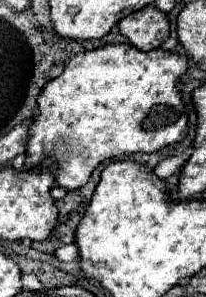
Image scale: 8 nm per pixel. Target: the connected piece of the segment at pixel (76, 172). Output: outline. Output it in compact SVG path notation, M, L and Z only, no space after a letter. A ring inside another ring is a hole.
M110 44L110 46L102 46L102 48L96 48L92 52L82 52L82 54L76 54L72 56L66 64L64 64L64 70L60 76L56 76L54 80L50 80L50 84L46 84L38 96L38 116L36 120L32 120L32 126L30 126L30 132L28 132L28 144L26 144L26 162L24 162L24 170L32 170L36 166L42 166L44 164L44 158L52 158L54 160L54 178L56 178L56 184L64 190L76 190L80 186L84 186L90 178L90 174L94 172L94 168L106 160L112 160L112 158L122 158L122 156L130 156L130 154L138 154L138 152L156 152L156 150L162 150L164 146L168 144L174 144L174 142L180 142L186 132L188 132L188 116L184 112L184 104L182 104L182 96L180 96L180 90L176 88L176 82L178 78L184 74L186 70L186 58L184 56L178 56L174 52L166 52L162 48L158 50L150 50L150 52L140 52L136 46L132 44Z

